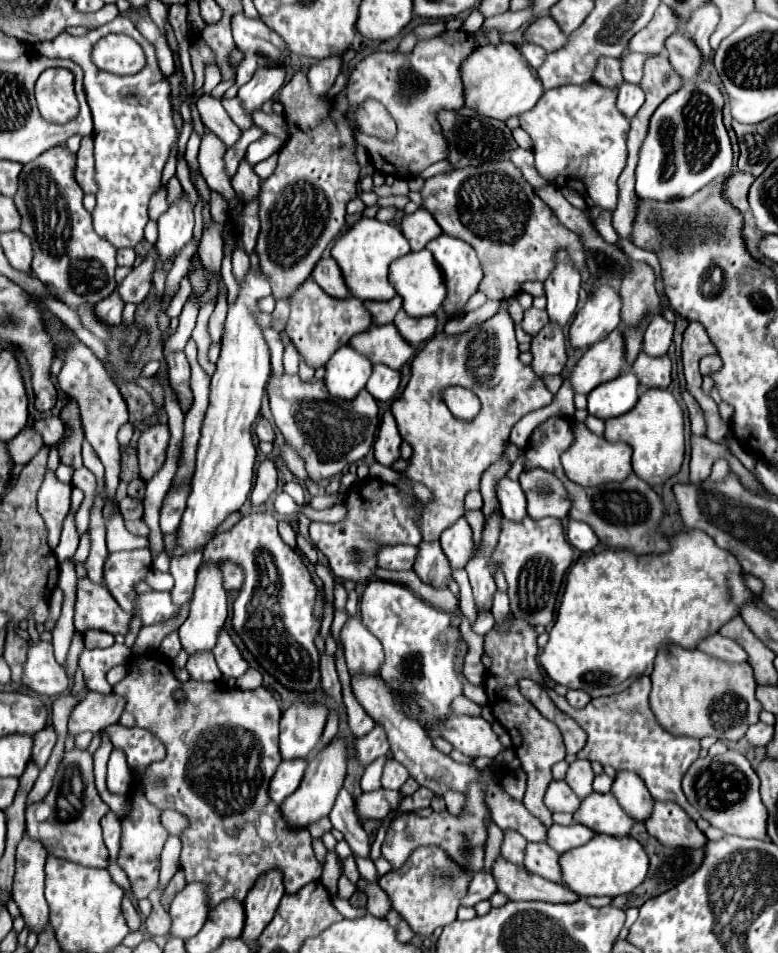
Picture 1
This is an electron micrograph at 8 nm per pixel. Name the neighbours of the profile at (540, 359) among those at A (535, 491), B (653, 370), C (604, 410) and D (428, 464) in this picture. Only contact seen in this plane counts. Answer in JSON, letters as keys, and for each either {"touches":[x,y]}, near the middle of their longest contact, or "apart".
{"A":"apart","B":"apart","C":"apart","D":{"touches":[533,371]}}

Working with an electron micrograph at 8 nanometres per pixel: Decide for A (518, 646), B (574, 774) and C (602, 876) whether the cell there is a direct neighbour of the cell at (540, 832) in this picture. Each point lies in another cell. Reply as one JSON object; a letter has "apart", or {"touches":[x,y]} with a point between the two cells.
{"A":{"touches":[534,814]},"B":"apart","C":"apart"}

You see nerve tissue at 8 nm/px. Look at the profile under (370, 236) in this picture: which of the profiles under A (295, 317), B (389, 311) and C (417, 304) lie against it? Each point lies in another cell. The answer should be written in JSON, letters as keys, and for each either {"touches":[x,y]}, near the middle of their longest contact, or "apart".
{"A":{"touches":[357,297]},"B":{"touches":[380,300]},"C":{"touches":[388,268]}}

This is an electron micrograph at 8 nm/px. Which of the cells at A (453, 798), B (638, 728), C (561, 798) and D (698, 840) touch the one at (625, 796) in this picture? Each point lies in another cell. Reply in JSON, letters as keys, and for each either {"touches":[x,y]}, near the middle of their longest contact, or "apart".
{"A":"apart","B":{"touches":[642,781]},"C":"apart","D":{"touches":[651,812]}}

